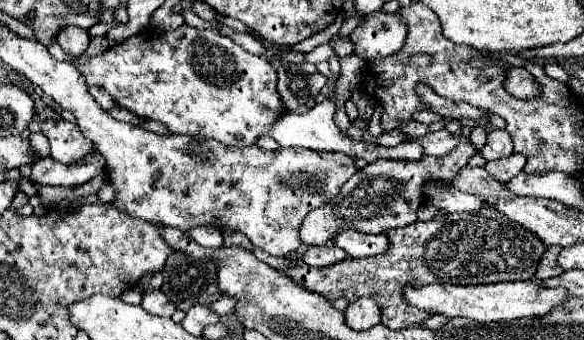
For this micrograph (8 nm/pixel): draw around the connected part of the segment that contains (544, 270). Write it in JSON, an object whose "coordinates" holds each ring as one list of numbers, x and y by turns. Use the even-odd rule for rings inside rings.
{"coordinates":[[549,246,547,252,543,254,543,260,539,262,539,268,537,268,537,280,547,280,551,276,559,276,563,272,563,268,559,266,557,262,557,256,559,256,561,248,559,246]]}

